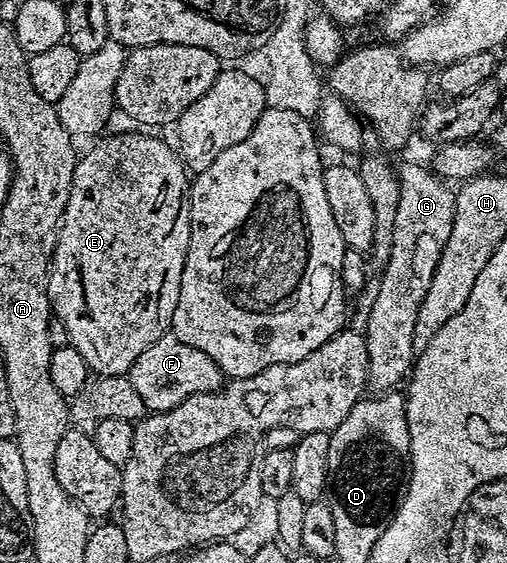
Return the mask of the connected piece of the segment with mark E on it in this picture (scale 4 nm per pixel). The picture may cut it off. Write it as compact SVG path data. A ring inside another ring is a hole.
M137 131L141 132L121 132L118 136L106 135L104 138L98 139L94 143L98 144L94 148L87 149L78 159L75 174L71 178L67 206L61 215L61 223L57 225L57 241L49 263L47 294L52 315L57 316L66 327L69 339L68 347L79 350L79 354L83 354L83 358L97 376L126 375L131 370L135 358L139 358L139 354L143 354L143 350L147 350L147 346L151 346L151 342L155 342L160 336L164 336L170 331L175 306L179 302L179 286L187 258L187 246L189 245L189 206L187 201L191 187L190 173L181 163L178 149L172 143L169 145L167 141L160 140L157 136L148 136L145 133L148 131Z

